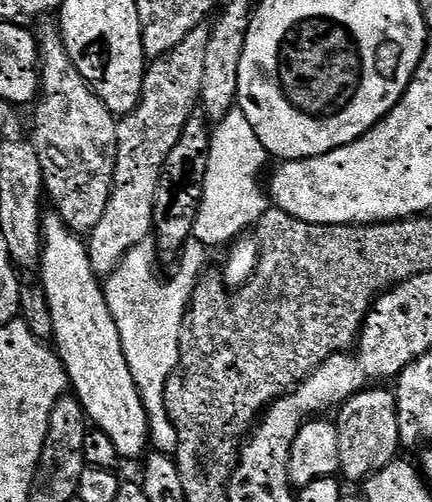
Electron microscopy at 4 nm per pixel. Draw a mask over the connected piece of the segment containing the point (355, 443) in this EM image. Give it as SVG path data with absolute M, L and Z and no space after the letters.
M368 386L362 392L348 398L338 409L339 467L342 475L351 480L366 481L381 472L396 459L395 451L401 448L399 415L395 405L395 393L383 386Z

